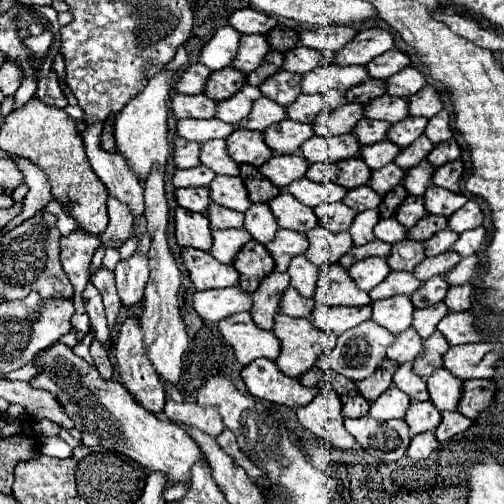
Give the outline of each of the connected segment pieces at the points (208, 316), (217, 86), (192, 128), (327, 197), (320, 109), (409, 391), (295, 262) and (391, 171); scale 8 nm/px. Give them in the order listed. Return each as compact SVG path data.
M240 287L198 291L194 293L194 309L204 321L222 321L228 315L250 311L252 295Z
M226 67L210 75L210 83L206 85L204 93L210 95L210 99L224 101L236 95L244 85L246 85L246 75L242 71L236 71L234 67Z
M180 119L178 121L178 135L196 141L196 143L206 143L210 139L226 139L234 131L232 125L218 121L218 119Z
M302 177L300 181L294 181L284 191L292 193L296 199L300 199L300 203L304 203L308 207L318 207L322 203L338 203L348 193L348 189L342 187L342 185L316 183L316 181L310 181L308 177Z
M330 91L324 95L306 95L302 93L300 99L296 99L288 107L288 119L292 121L302 121L302 123L312 123L320 113L332 111L340 107L346 101L342 91Z
M402 363L398 367L398 371L394 373L394 385L400 387L400 391L404 391L406 395L410 395L416 401L426 401L430 397L426 379L414 373L412 363Z
M298 255L290 263L290 285L304 297L314 297L316 281L318 281L318 267L308 261L304 255Z
M390 163L390 165L374 171L374 175L370 177L370 187L374 187L374 191L378 191L380 195L386 195L398 183L402 183L404 177L406 177L406 169L398 167L396 163Z

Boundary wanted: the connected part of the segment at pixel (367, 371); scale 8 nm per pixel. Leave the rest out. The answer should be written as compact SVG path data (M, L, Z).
M370 319L370 321L360 323L358 327L352 327L350 331L342 333L338 337L338 345L328 355L318 359L316 365L320 365L324 371L336 371L352 381L362 381L376 373L380 363L386 359L386 349L394 343L394 339L396 339L394 333L386 331L386 327L382 327Z

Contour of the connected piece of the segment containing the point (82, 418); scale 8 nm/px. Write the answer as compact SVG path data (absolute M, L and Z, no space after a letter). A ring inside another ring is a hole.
M54 343L36 355L36 365L40 367L40 373L32 377L28 385L56 397L74 427L82 433L82 443L86 447L100 445L108 451L122 453L138 461L148 471L162 471L172 483L188 481L192 463L204 459L194 439L180 425L168 419L162 421L158 415L146 411L138 401L134 401L130 391L122 387L120 381L100 377L98 369L74 355L72 347Z

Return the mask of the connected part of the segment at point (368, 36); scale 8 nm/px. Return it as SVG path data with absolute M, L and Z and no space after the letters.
M372 27L362 29L356 39L352 39L342 51L334 53L332 59L326 59L326 63L336 65L366 65L374 57L390 51L394 47L394 37L390 31Z

